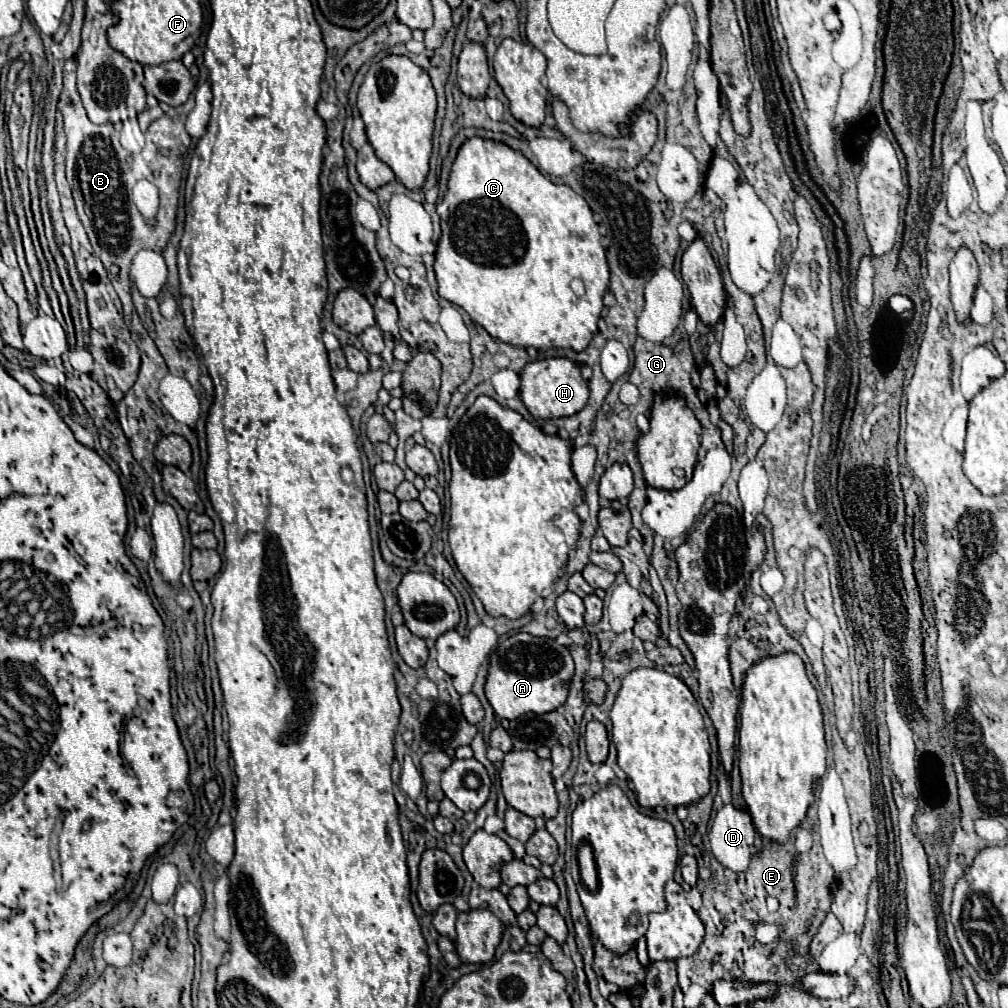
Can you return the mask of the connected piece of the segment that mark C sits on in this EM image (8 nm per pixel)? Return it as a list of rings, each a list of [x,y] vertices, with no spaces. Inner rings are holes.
[[[474,136],[468,142],[464,142],[462,148],[458,150],[458,156],[452,166],[450,180],[448,180],[448,192],[446,192],[442,204],[438,204],[436,212],[442,222],[442,238],[438,242],[436,262],[434,262],[440,298],[464,308],[476,324],[480,324],[492,338],[496,338],[500,342],[516,344],[520,348],[536,348],[536,350],[554,350],[554,348],[572,348],[574,352],[586,350],[586,346],[590,344],[592,336],[598,330],[598,320],[604,310],[602,298],[608,290],[610,272],[608,272],[606,252],[602,248],[602,236],[598,232],[598,224],[594,222],[592,210],[580,194],[576,194],[570,186],[550,182],[520,152],[516,152],[504,144],[496,144],[492,140],[482,140],[482,138]]]

